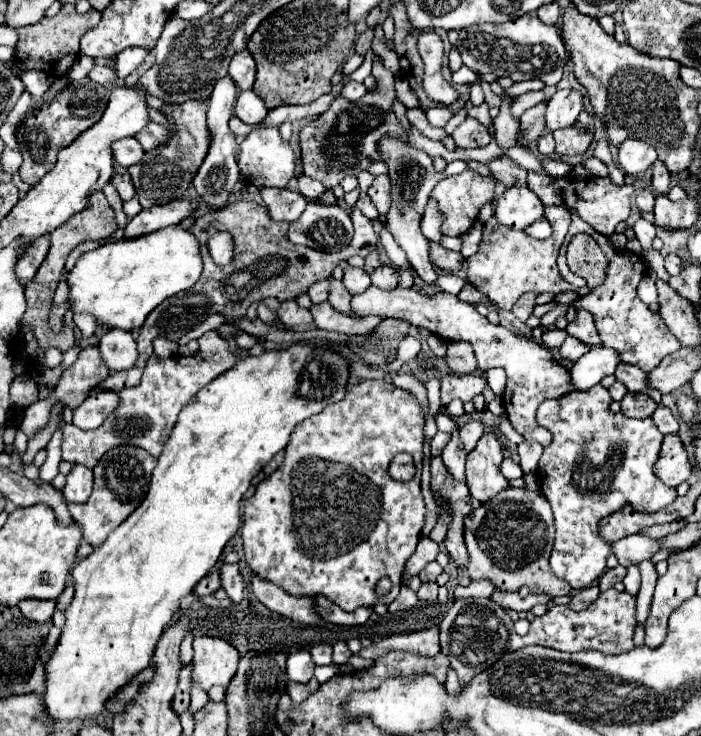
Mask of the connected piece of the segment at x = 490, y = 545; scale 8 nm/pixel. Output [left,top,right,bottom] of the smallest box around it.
[464,486,572,598]

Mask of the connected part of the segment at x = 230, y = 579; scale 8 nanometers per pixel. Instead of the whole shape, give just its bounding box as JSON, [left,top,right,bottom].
[220,564,244,604]

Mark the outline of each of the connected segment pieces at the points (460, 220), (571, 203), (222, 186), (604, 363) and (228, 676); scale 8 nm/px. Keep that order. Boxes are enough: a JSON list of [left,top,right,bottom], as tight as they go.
[[432,170,496,236],[528,170,634,236],[194,76,240,212],[570,348,620,390],[192,636,240,690]]

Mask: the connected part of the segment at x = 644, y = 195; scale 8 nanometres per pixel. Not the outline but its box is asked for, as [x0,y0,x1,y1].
[636,190,654,212]

